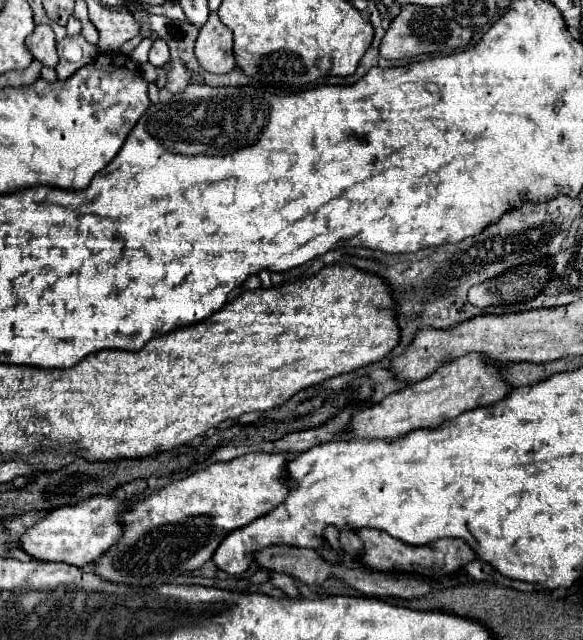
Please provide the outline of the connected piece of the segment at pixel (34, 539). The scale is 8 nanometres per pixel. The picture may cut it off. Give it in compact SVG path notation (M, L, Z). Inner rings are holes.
M96 495L76 505L54 509L42 521L38 521L36 525L24 531L24 535L18 539L18 547L38 561L46 561L46 563L54 561L54 563L84 567L92 563L94 559L98 559L98 555L108 551L122 537L118 515L124 513L126 509L128 505L124 501L118 501L112 495L106 495L106 497Z

